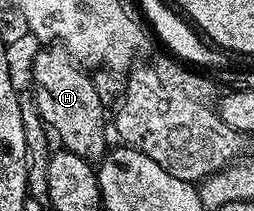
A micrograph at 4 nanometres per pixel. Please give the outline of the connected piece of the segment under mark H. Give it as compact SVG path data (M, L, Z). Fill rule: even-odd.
M44 46L34 58L34 101L46 126L57 134L61 147L97 163L107 153L104 126L107 109L96 93L91 75L60 46ZM56 47L56 48L48 48Z

